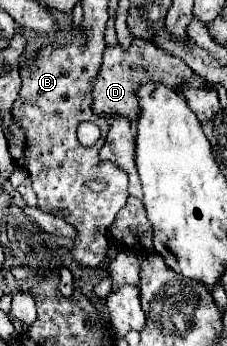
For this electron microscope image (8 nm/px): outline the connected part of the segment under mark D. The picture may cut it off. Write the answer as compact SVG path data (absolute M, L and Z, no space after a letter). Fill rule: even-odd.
M132 41L132 47L128 51L122 51L120 45L116 47L106 47L104 51L104 61L100 67L100 73L94 81L92 95L94 95L94 113L102 117L114 117L122 115L128 121L138 119L140 107L138 107L138 97L136 91L144 83L164 83L166 87L172 87L180 93L184 85L188 87L206 87L206 79L194 73L180 57L174 57L162 49L158 49L154 43L148 41Z

